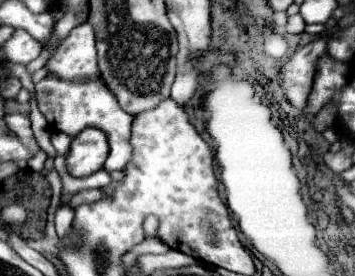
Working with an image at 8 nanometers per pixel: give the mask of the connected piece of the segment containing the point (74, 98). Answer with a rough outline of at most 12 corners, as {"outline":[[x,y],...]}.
{"outline":[[101,80],[35,84],[49,128],[109,134],[109,170],[131,162],[133,116]]}

